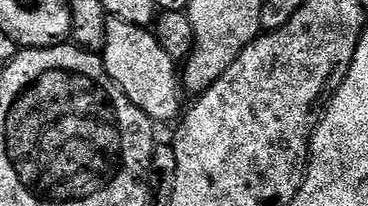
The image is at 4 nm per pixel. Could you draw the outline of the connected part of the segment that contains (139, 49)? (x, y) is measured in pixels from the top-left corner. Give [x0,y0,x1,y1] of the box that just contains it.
[102,17,182,122]

